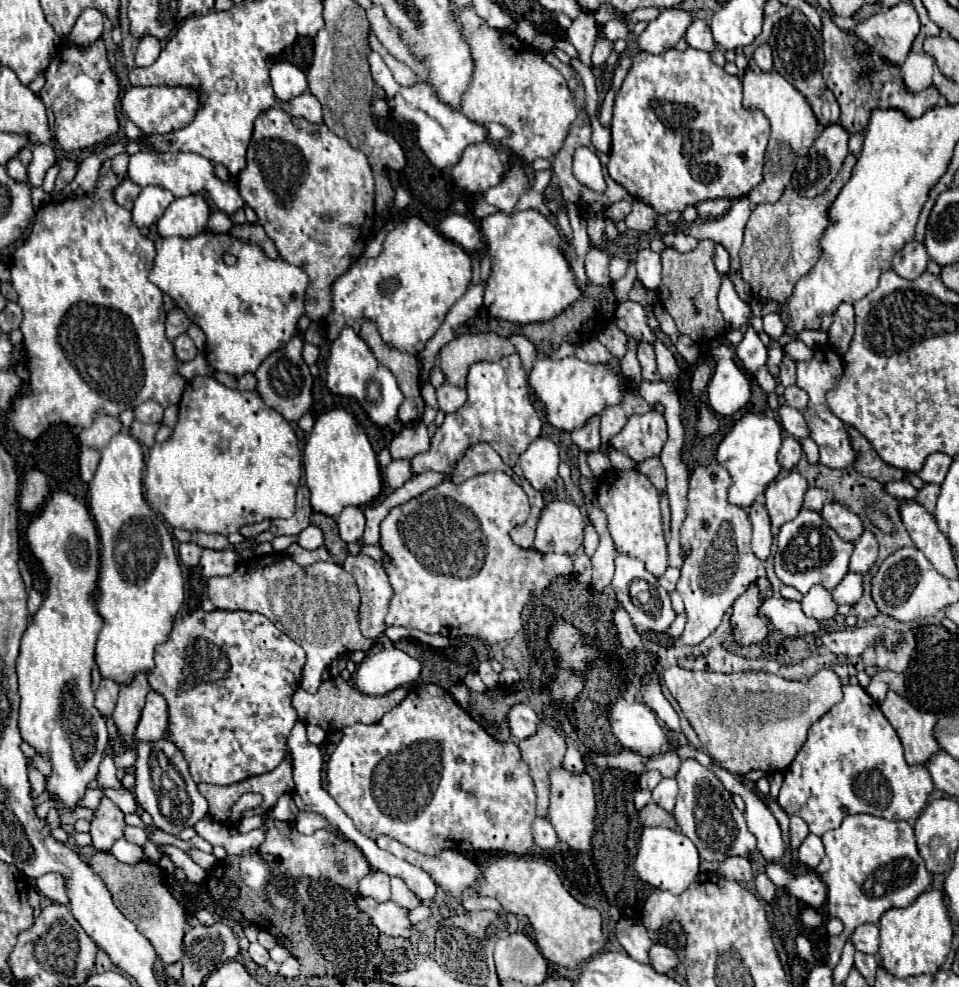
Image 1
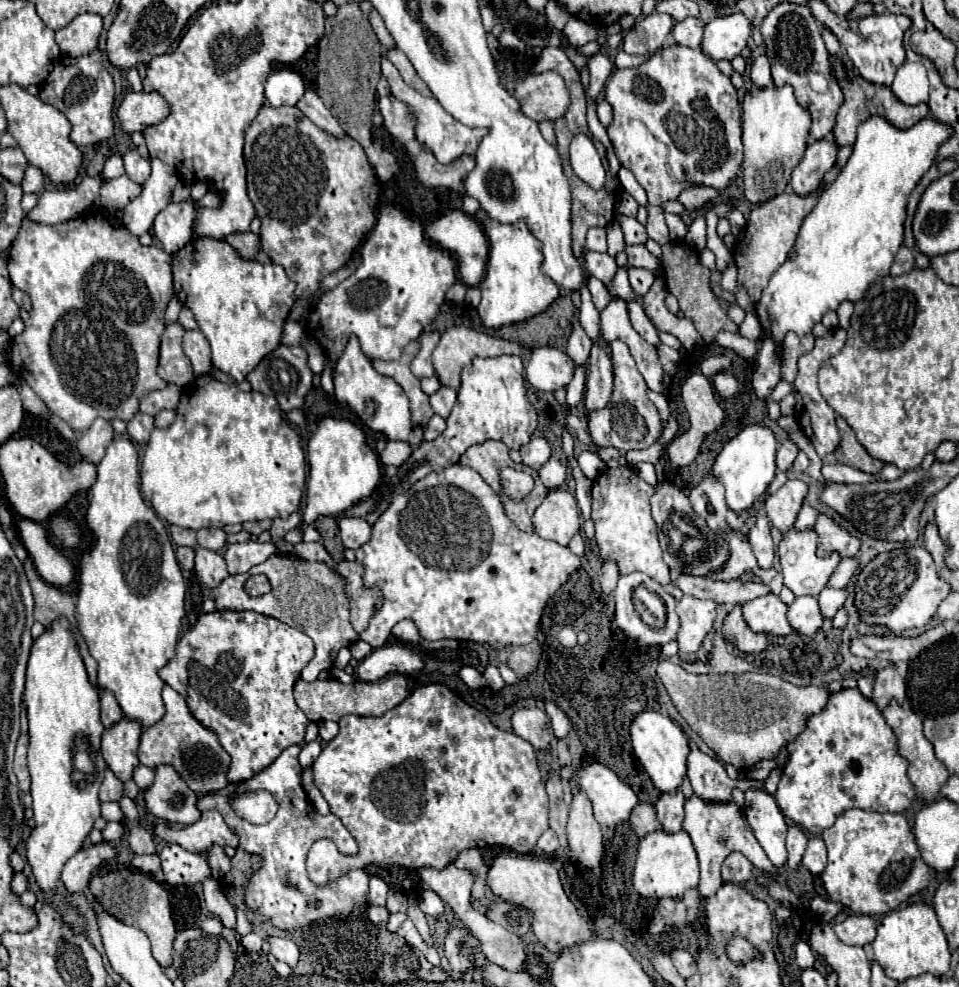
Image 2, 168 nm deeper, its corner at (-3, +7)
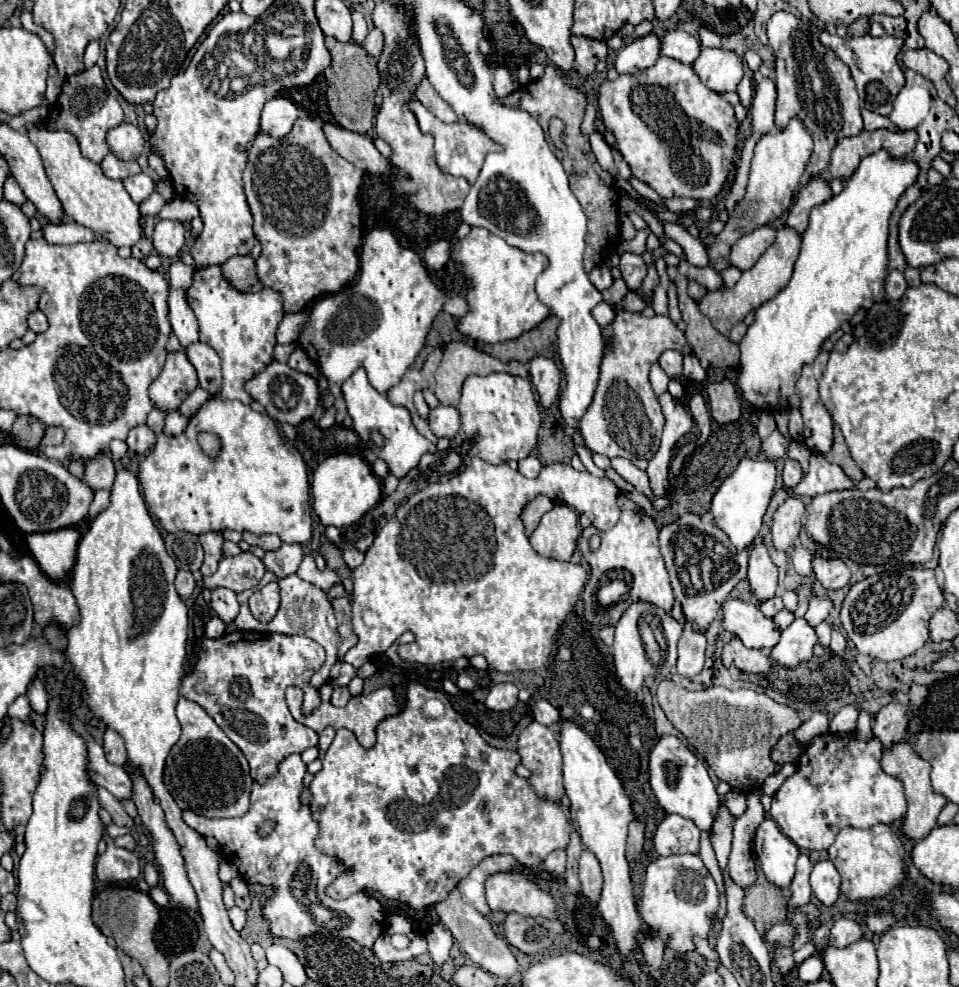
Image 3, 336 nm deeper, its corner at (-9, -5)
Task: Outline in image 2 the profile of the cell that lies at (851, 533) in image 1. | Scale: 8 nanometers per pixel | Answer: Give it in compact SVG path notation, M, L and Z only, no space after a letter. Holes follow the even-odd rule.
M818 516L814 530L818 534L818 550L816 554L820 558L830 556L832 552L838 552L842 558L852 558L860 550L860 540L842 530L832 518L828 516Z

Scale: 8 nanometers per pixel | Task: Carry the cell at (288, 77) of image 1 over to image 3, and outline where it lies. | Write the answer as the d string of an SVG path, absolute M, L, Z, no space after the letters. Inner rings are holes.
M276 96L264 104L260 130L268 132L270 136L286 136L298 118L298 106L292 98Z

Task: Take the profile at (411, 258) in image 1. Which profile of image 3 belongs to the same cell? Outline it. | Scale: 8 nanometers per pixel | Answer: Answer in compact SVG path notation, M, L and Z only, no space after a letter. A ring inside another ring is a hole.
M372 230L360 250L360 274L350 288L324 296L312 308L308 326L300 332L300 346L328 378L336 398L336 422L342 424L346 404L340 386L362 364L378 392L396 386L426 342L432 320L450 296L434 284L424 262L412 248L404 248L392 230Z

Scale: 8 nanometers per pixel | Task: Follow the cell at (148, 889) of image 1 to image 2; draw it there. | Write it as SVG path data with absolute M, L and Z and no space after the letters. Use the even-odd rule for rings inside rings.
M108 872L106 876L96 874L92 876L90 884L88 884L90 894L94 896L94 900L116 920L134 926L138 930L142 930L152 944L152 956L156 958L156 962L162 968L168 968L172 964L172 942L176 938L176 926L170 914L170 902L168 902L168 894L166 890L152 880L146 874L140 872Z

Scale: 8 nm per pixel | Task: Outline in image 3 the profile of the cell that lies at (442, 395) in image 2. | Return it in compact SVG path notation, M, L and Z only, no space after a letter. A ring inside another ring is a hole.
M438 406L438 408L430 410L428 422L430 422L432 432L438 438L440 436L454 438L460 430L460 416L458 416L458 410L454 406Z

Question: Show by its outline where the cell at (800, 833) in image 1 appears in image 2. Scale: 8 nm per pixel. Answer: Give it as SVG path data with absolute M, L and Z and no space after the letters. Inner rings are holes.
M790 824L788 828L788 838L786 838L786 848L788 848L788 868L796 870L802 862L802 856L806 852L806 844L808 844L808 836L796 828L794 824Z

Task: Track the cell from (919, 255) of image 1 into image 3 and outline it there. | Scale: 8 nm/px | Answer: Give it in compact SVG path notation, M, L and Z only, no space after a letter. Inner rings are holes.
M890 270L888 282L886 282L886 300L902 298L904 292L906 292L906 288L908 288L908 282L906 282L904 274L898 272L898 270Z

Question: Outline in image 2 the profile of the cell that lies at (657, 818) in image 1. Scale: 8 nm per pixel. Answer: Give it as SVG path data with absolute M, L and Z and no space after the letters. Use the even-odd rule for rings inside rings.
M642 802L634 806L628 822L630 822L630 828L636 832L638 838L644 838L646 834L656 832L660 828L654 808L650 804L642 804Z

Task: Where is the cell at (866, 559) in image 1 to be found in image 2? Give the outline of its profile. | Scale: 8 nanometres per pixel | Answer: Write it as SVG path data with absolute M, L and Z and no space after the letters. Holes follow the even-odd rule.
M852 558L852 560L840 560L840 564L832 572L826 588L844 588L848 584L848 580L852 578L852 574L856 572L856 566L858 566L856 558Z

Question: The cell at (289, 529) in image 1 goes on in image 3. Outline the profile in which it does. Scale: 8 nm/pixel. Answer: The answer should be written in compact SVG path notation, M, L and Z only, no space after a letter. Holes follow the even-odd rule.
M282 544L278 550L270 550L264 556L264 564L278 578L294 574L302 562L304 548L302 544Z

